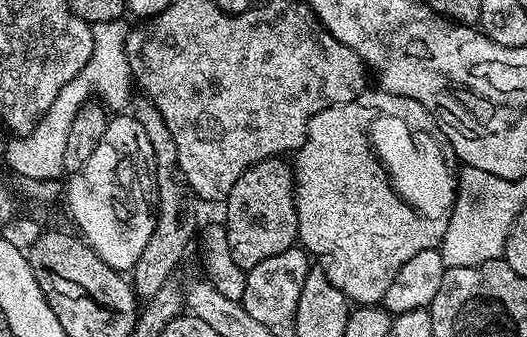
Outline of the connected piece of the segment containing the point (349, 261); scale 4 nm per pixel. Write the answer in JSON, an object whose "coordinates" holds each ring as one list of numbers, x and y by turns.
{"coordinates":[[367,88,355,102,345,102,316,112,306,129,304,144,293,159,294,207,298,217,298,242,315,259,323,258,328,280,351,303,381,303,388,284,416,252,436,250,442,244,443,223,429,219,408,205,393,188,374,153,367,134,367,116,391,114,402,117,422,136,435,133,434,117,408,96,396,96,381,88]]}

